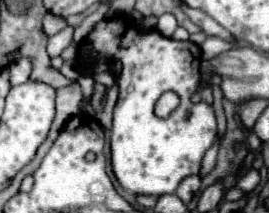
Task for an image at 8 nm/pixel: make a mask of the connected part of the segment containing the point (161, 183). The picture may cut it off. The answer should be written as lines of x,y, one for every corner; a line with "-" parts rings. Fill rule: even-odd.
114,16
100,20
86,40
78,48
78,64
82,70
94,70
96,62
106,60
106,54
112,54
112,62
120,62
122,70
118,74
118,102
114,108
114,126
110,132
112,146
112,170
120,182
120,186
132,194
152,194
162,196
176,190
176,186
192,174
200,172
202,158
206,150
212,146
216,138
216,116
210,104
204,100
192,102
192,94
200,90
200,48
190,40
174,40
166,38
158,30
142,32
126,16
-
172,90
180,96
180,106
166,120
160,120
154,114
154,104
162,92

